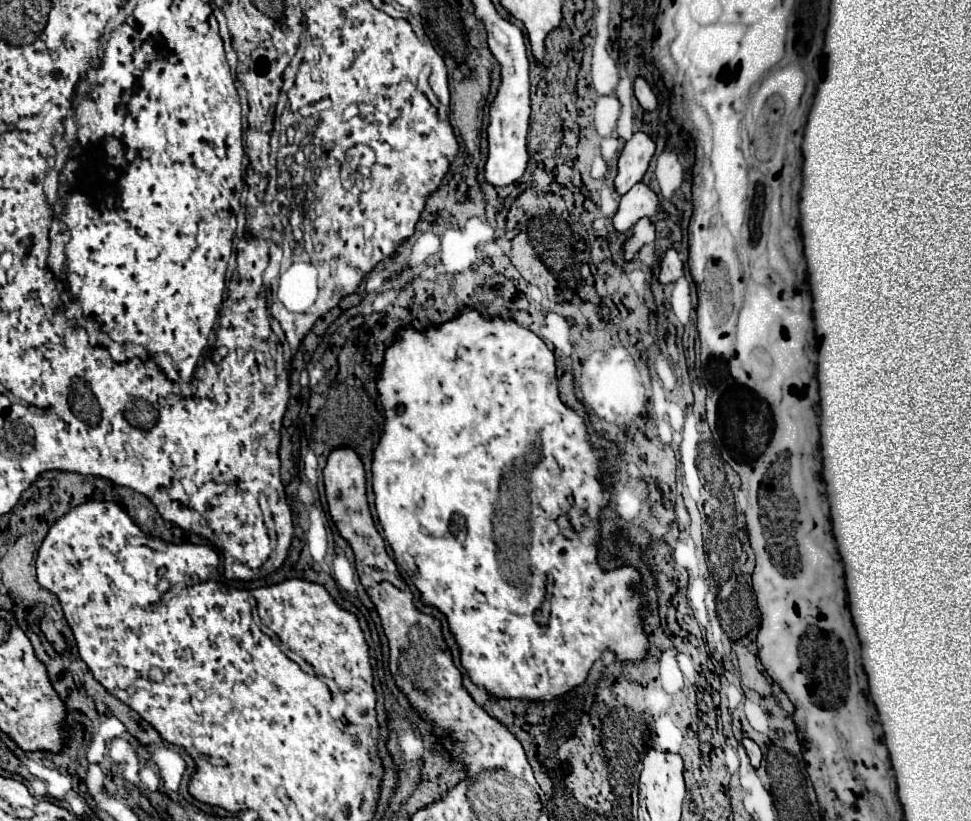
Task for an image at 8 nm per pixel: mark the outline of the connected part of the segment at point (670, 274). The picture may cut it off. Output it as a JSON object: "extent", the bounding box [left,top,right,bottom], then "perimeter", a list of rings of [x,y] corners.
{"extent":[659,250,683,284],"perimeter":[[[667,250],[661,260],[661,270],[659,270],[659,282],[661,284],[669,284],[669,282],[675,282],[683,276],[683,262],[679,260],[677,252],[675,250]]]}

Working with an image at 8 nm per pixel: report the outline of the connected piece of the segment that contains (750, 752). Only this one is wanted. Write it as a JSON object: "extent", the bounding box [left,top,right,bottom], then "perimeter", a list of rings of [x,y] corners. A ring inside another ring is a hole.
{"extent":[743,738,761,768],"perimeter":[[[749,738],[743,740],[743,746],[745,746],[745,750],[747,750],[747,756],[749,756],[751,764],[753,764],[755,768],[759,768],[759,762],[761,762],[761,750],[759,750],[759,746],[757,746],[753,740],[749,740]]]}

